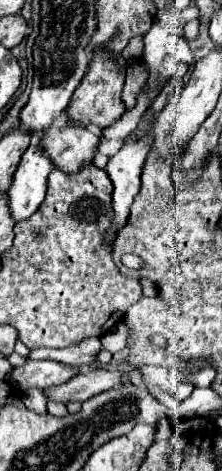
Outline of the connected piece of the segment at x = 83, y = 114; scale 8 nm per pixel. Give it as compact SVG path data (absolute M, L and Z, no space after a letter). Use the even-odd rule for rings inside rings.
M118 54L118 58L110 58L110 62L106 62L106 58L92 58L86 76L82 78L80 86L72 96L72 106L68 106L66 110L74 122L80 122L84 126L92 122L100 128L106 128L124 114L124 104L120 100L120 94L126 78L126 68L122 64L124 64L122 54Z

